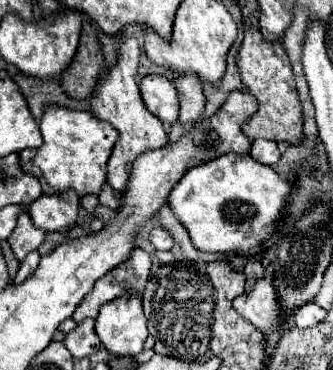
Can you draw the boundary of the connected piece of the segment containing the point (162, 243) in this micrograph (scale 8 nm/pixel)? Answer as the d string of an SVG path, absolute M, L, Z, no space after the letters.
M155 225L153 227L153 231L151 231L151 235L149 235L149 241L153 243L153 247L155 249L159 249L159 251L169 251L171 247L173 247L173 237L171 237L171 233L169 231L165 231L161 225Z

